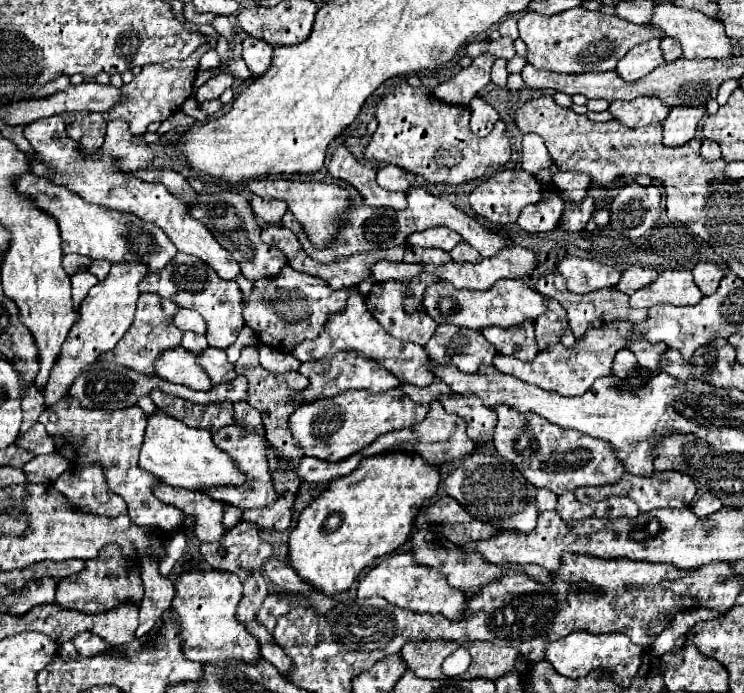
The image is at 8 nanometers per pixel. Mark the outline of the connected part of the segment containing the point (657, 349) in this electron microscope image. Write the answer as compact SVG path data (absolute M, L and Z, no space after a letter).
M632 342L630 350L636 354L642 368L650 370L652 374L660 372L660 360L666 354L668 346L664 344L650 344L650 342Z

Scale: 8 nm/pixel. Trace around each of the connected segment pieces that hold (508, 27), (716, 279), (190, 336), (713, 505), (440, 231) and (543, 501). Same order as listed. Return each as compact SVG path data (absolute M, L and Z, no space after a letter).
M512 16L512 18L506 18L502 24L500 24L500 34L502 36L510 36L512 40L516 40L518 38L518 26L516 26L516 18Z
M700 262L700 264L696 264L694 270L692 270L692 274L694 274L696 286L698 286L706 296L718 290L718 284L720 284L720 280L722 280L722 276L724 276L724 272L722 272L718 266L714 266L712 262Z
M184 332L184 338L182 338L182 346L192 352L192 354L200 354L208 348L208 342L206 342L206 336L202 334L194 334L194 332Z
M706 492L706 494L702 494L690 508L692 508L692 512L694 512L698 518L704 518L704 516L710 516L710 514L718 512L720 506L724 506L722 500L720 500L716 494Z
M440 226L440 228L428 228L424 232L416 232L416 234L412 234L408 238L408 244L412 244L412 246L440 248L440 250L446 250L446 252L450 252L460 242L462 242L462 238L454 230L448 230L444 226Z
M540 488L538 490L538 498L536 498L536 508L540 512L544 512L544 510L556 510L556 494L552 494L550 490Z

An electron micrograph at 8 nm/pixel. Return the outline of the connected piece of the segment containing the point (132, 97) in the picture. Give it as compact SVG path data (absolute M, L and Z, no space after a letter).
M206 42L206 44L202 44L186 60L164 62L164 64L142 68L142 72L130 84L124 84L122 86L120 102L112 110L108 110L104 116L108 120L112 120L112 118L124 118L130 124L132 134L144 134L150 122L164 122L166 120L166 114L176 112L184 104L184 100L192 94L192 82L194 82L194 78L198 74L198 60L210 48L212 46Z

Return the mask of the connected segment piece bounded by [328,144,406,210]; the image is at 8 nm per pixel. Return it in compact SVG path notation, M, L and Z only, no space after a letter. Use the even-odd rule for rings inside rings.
M340 144L334 150L328 174L334 180L346 180L350 186L354 186L368 206L386 206L394 210L402 210L406 206L406 194L380 188L376 184L376 166L370 162L362 164L362 160L358 160L346 148L346 144Z

